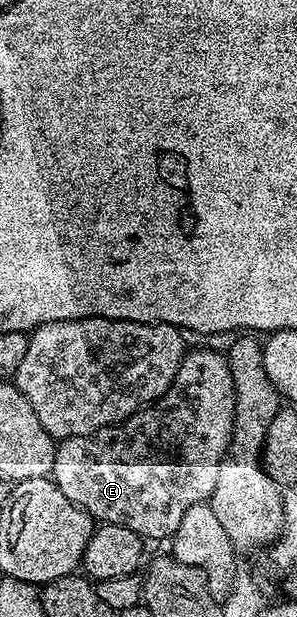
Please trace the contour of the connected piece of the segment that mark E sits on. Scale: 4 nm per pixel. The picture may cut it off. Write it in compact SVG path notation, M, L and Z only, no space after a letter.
M198 348L195 352L193 349L187 351L186 357L180 362L180 370L176 370L176 378L172 382L172 386L168 386L168 390L154 403L138 409L127 420L96 430L91 436L73 436L67 440L57 441L54 450L52 479L56 482L56 486L60 486L60 494L64 494L64 498L68 498L68 502L83 508L89 516L94 517L95 521L103 524L124 526L128 530L132 530L136 535L141 536L143 541L146 542L162 540L165 536L167 539L173 537L175 530L180 526L180 521L184 519L184 513L192 506L207 503L212 490L216 490L216 474L220 471L220 462L230 445L233 429L234 383L232 382L232 372L225 355L221 351L213 352L210 348Z

